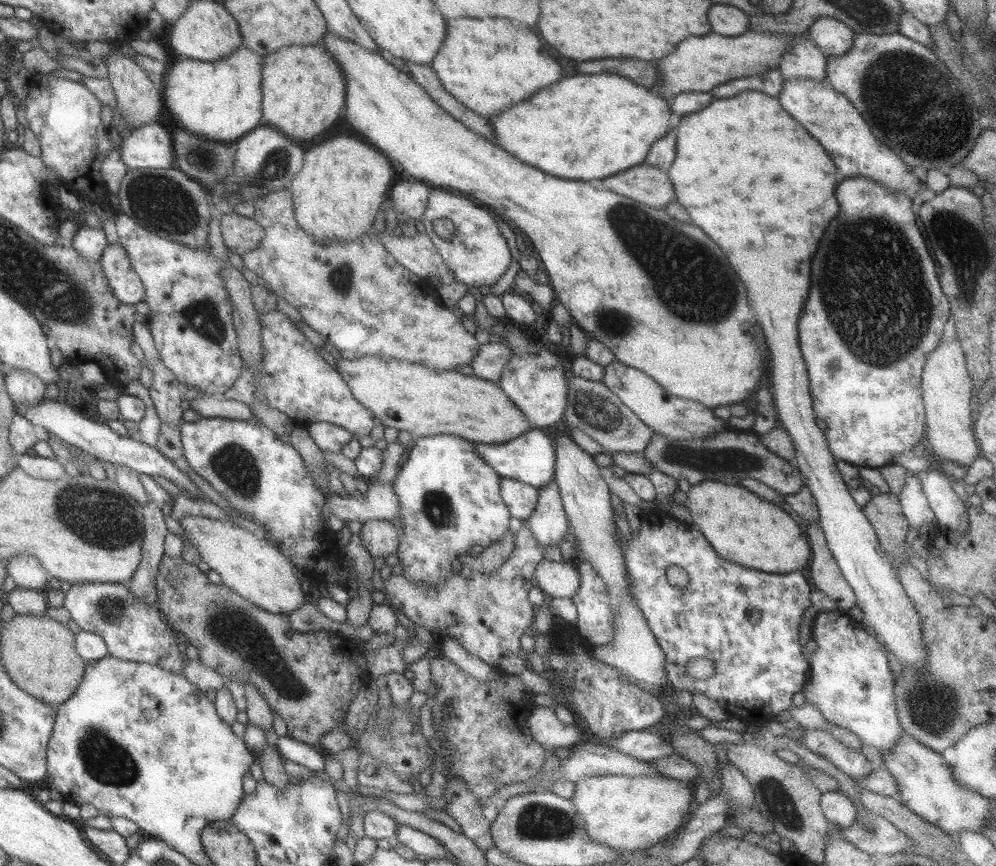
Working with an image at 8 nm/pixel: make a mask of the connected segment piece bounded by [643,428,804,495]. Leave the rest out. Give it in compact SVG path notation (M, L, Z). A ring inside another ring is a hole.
M731 428L704 440L668 440L666 436L655 433L643 455L652 463L655 471L676 481L686 480L691 486L706 480L739 485L742 478L754 478L785 495L797 493L804 486L803 476L796 465L770 452L760 442L760 437L751 431Z

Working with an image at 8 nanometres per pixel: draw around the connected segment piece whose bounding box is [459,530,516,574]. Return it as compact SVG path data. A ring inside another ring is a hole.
M510 530L504 533L504 537L494 545L487 547L479 555L465 554L459 561L472 570L479 570L483 574L496 572L510 558L516 544L516 536Z

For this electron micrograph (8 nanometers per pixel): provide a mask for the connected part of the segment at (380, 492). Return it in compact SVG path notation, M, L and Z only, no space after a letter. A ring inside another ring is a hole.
M369 481L368 492L364 495L359 491L346 498L329 494L326 507L332 516L344 522L357 520L365 523L376 519L396 522L399 500L393 485Z

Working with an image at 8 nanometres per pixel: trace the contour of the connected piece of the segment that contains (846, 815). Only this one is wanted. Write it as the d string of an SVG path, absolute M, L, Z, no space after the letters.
M840 790L821 793L821 809L830 826L840 829L852 826L859 813L848 795Z

